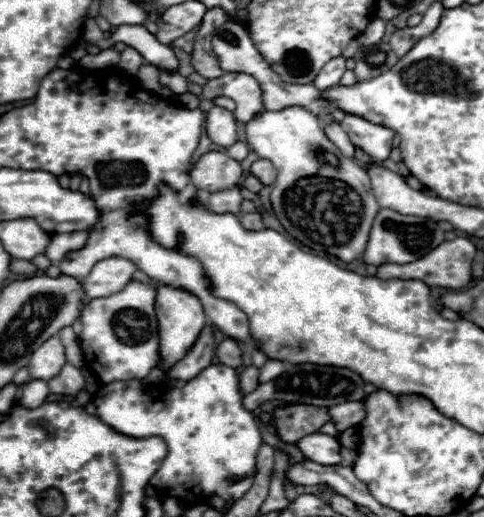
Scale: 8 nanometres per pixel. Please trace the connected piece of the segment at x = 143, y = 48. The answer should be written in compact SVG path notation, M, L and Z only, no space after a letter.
M123 24L111 32L111 44L123 42L125 46L135 48L147 64L155 64L159 70L175 72L179 60L171 46L161 44L143 24Z

